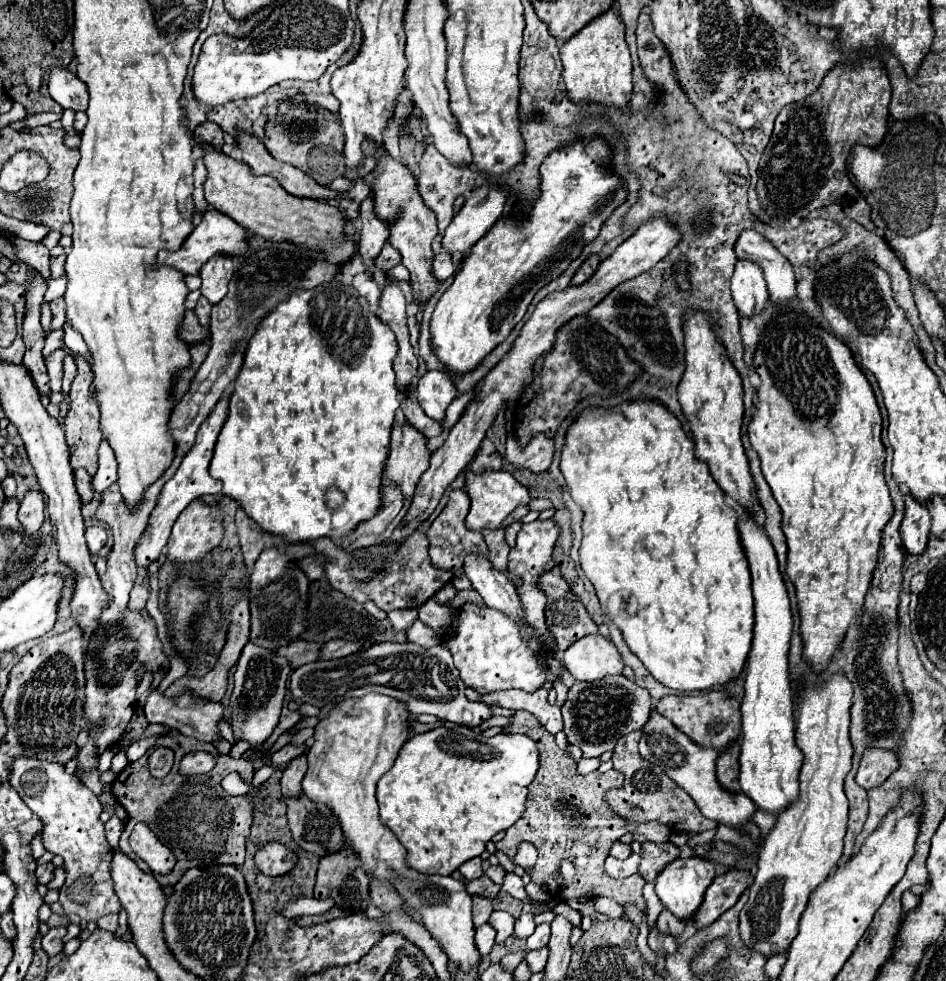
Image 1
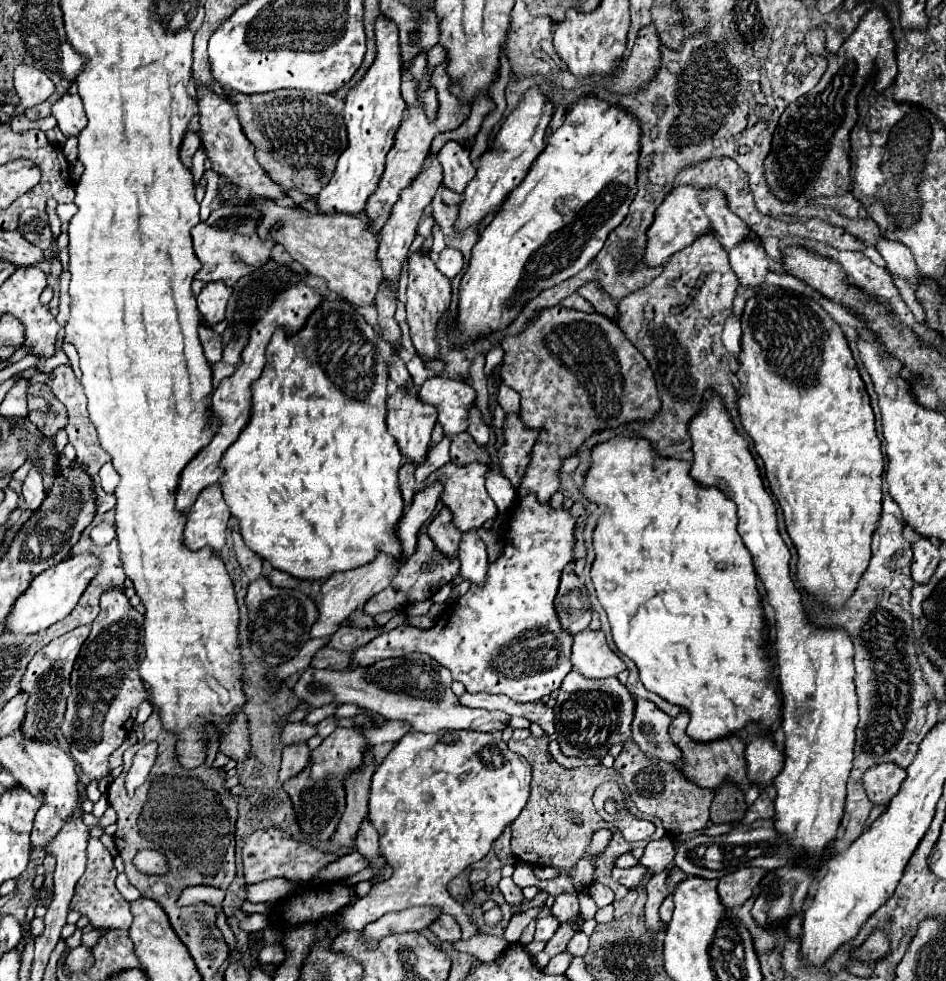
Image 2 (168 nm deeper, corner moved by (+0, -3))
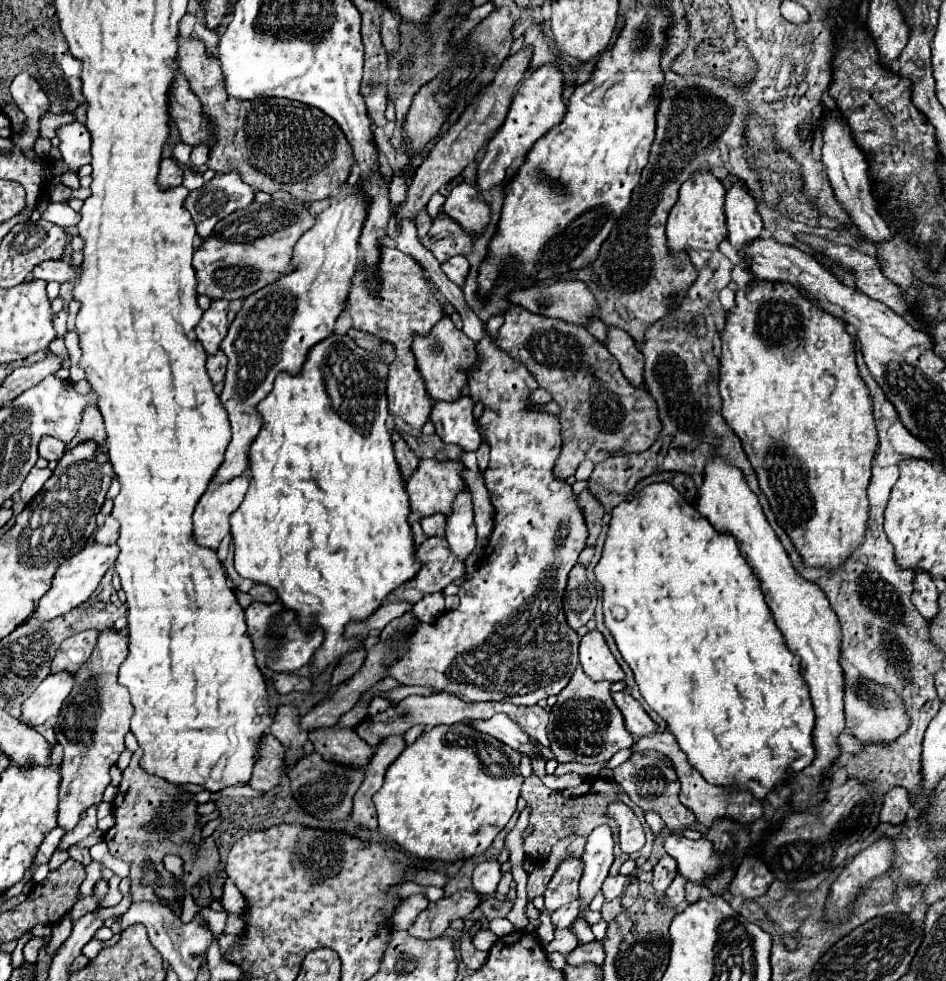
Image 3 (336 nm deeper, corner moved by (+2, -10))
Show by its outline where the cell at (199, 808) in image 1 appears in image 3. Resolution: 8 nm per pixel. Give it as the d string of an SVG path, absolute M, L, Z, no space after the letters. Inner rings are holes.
M138 748L130 760L130 766L122 772L124 778L122 778L122 784L118 786L118 794L112 804L116 808L116 810L112 810L116 824L108 832L104 832L102 838L112 856L132 864L132 870L130 870L132 902L150 900L150 902L162 902L168 906L168 902L154 896L156 884L160 884L162 880L172 882L172 878L170 878L172 874L162 864L164 854L178 854L184 860L184 882L174 884L180 894L190 892L200 878L210 880L210 876L216 876L220 856L218 856L218 850L216 850L216 844L212 838L206 838L200 844L200 830L194 826L198 820L198 814L196 814L198 804L184 802L184 796L192 796L192 794L178 792L178 786L166 782L164 778L154 778L154 776L146 774L138 766L141 757L142 749ZM148 860L158 870L158 876L162 876L162 880L158 880L154 884L142 884L140 872L142 872L142 864Z

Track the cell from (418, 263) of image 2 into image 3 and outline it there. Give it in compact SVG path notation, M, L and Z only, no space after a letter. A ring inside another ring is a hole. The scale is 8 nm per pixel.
M444 316L440 320L440 324L434 326L430 336L414 338L412 350L414 350L416 362L418 362L420 374L426 382L426 390L434 402L452 402L464 394L464 386L466 386L464 370L476 358L476 350L474 350L474 342L462 330L456 330L456 326L452 324L452 320L448 316Z

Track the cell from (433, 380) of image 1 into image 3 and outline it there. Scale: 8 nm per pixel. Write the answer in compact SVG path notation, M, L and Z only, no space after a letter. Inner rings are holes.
M462 396L454 402L436 402L430 414L436 434L444 444L456 444L464 452L476 452L482 438L474 426L472 416L474 402L470 396Z

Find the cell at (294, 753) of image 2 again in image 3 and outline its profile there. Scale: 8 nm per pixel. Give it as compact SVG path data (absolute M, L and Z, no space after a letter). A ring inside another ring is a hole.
M280 704L270 726L270 734L284 746L290 746L290 758L302 754L302 744L308 740L308 732L300 728L300 712L294 704Z

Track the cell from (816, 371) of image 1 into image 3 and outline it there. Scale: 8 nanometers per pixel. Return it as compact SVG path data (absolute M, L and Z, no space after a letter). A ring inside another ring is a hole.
M752 280L746 288L736 292L736 304L726 316L726 326L720 332L722 340L722 354L720 354L720 396L722 396L722 416L726 424L734 430L740 438L744 452L756 470L758 484L766 494L772 512L776 514L778 524L786 530L790 540L794 542L798 554L806 562L806 566L824 566L830 570L838 570L840 564L850 558L850 550L862 542L862 534L866 528L866 514L868 514L868 496L866 486L870 482L870 470L874 452L878 446L878 434L872 418L872 400L864 380L858 374L858 366L854 360L854 340L846 332L846 324L840 318L834 318L826 310L812 304L796 286L788 282L766 282L766 280Z

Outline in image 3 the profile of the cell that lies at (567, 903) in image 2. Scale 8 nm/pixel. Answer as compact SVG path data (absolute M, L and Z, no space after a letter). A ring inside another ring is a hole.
M568 854L560 866L556 868L552 880L546 886L544 892L544 900L546 900L546 908L552 912L554 908L564 906L566 902L572 902L578 896L578 882L582 876L582 858Z

